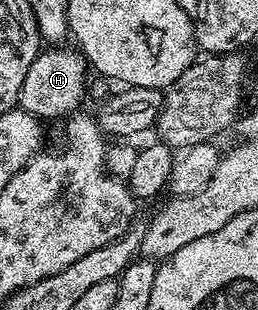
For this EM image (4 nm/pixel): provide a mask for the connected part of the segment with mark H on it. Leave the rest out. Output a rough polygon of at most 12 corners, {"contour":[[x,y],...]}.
{"contour":[[74,47],[40,51],[19,95],[40,121],[80,111],[89,65]]}

